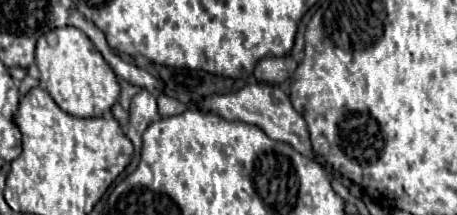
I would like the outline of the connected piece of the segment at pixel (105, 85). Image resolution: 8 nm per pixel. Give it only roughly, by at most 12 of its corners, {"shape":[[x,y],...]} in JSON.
{"shape":[[78,28],[36,44],[40,80],[78,118],[110,112],[120,86]]}

